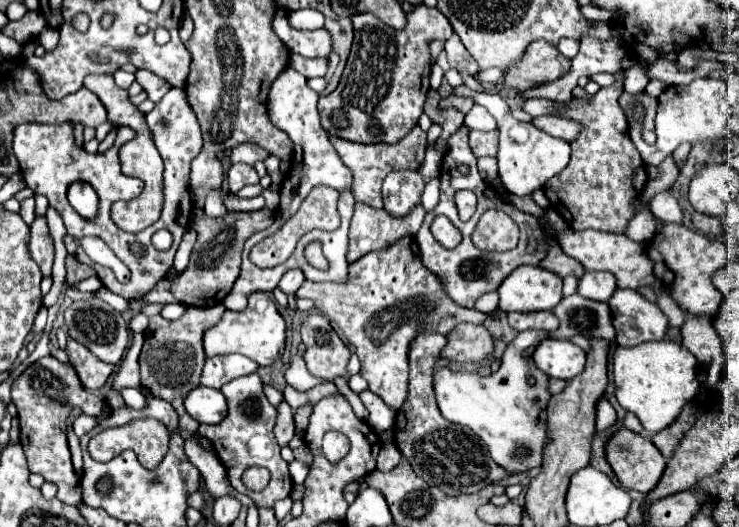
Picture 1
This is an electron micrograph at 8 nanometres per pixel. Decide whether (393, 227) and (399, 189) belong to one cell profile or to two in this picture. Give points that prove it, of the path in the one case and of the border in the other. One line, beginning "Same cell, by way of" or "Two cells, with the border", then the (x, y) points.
Two cells, with the border (383, 209), (386, 212), (391, 213), (392, 216), (404, 217), (408, 212), (410, 212), (412, 208), (414, 208), (415, 205), (421, 203)

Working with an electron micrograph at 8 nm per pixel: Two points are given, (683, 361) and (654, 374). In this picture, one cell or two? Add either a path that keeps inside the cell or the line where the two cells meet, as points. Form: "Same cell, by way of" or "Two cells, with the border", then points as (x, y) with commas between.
Same cell, by way of (671, 359)

